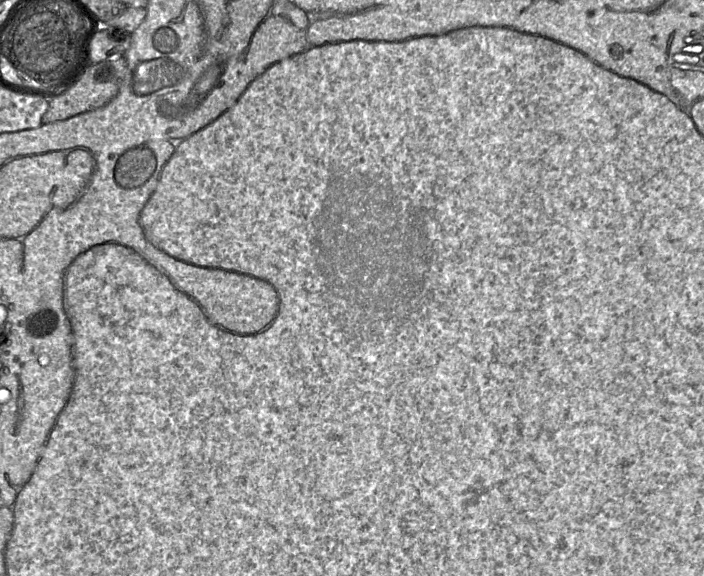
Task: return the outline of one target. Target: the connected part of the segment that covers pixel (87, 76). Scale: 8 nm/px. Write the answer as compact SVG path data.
M124 58L107 59L96 64L90 63L65 91L49 99L49 107L42 116L42 123L65 120L106 105L118 94L125 71Z

